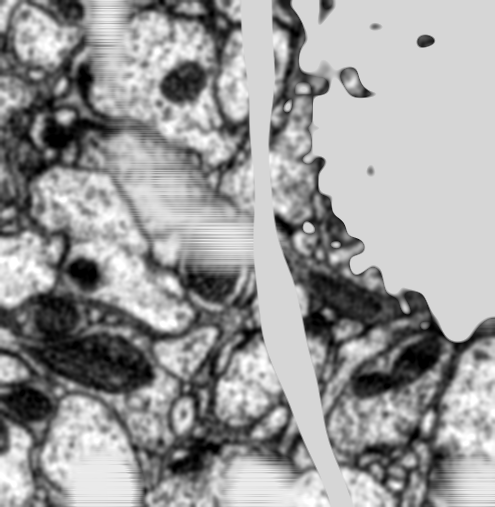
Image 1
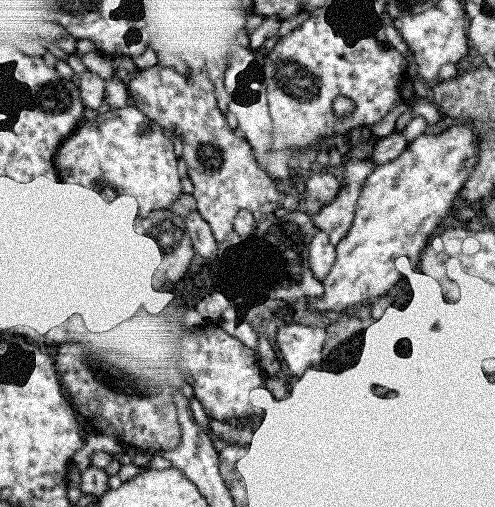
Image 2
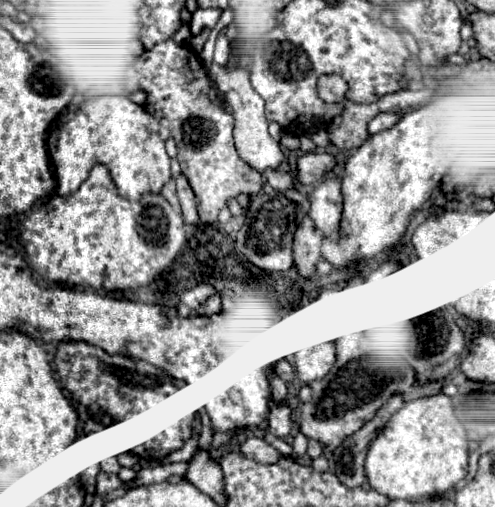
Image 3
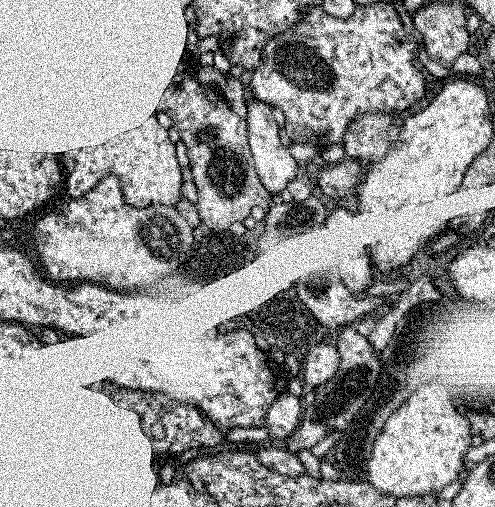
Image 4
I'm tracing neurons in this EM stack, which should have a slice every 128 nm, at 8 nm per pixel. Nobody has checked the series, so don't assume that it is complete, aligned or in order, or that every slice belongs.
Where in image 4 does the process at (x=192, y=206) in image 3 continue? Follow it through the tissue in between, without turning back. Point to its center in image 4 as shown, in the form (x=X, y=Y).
(x=190, y=190)

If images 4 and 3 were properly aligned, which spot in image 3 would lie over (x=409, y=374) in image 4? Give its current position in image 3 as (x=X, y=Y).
(x=415, y=377)

